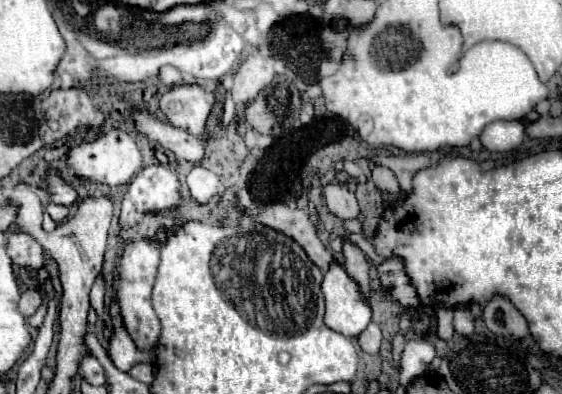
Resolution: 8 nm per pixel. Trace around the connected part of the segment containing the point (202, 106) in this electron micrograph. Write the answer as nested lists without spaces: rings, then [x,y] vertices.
[[[177,84],[161,98],[161,112],[175,128],[183,128],[193,136],[201,136],[205,120],[211,112],[207,92],[199,84]]]

